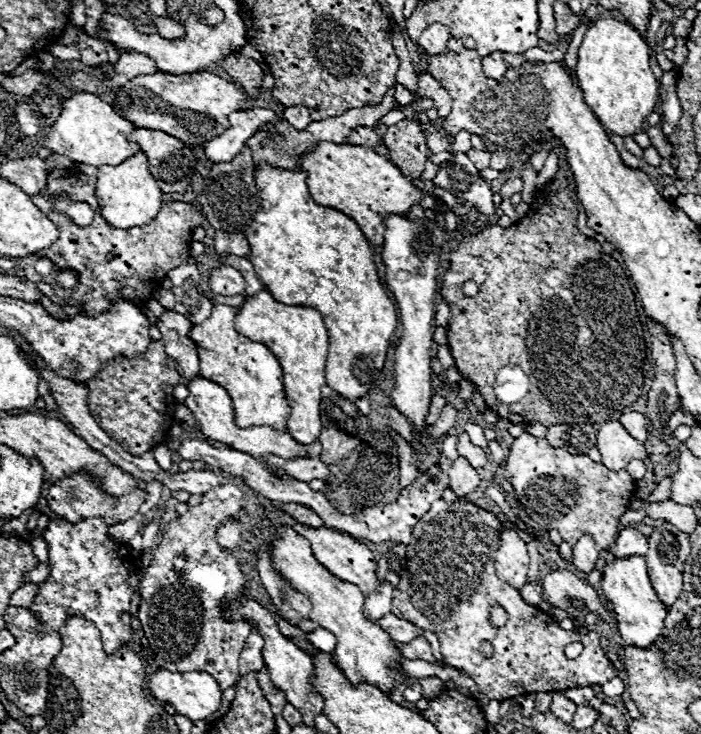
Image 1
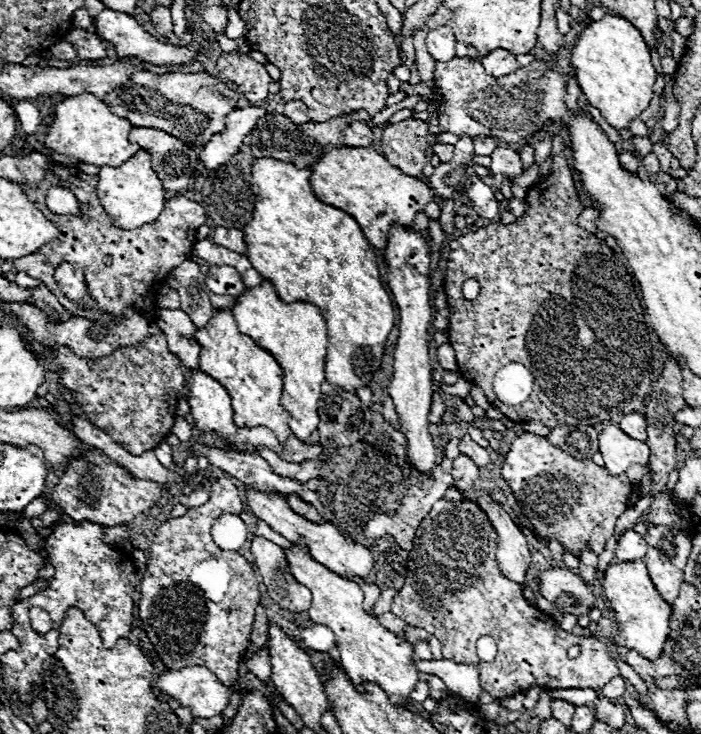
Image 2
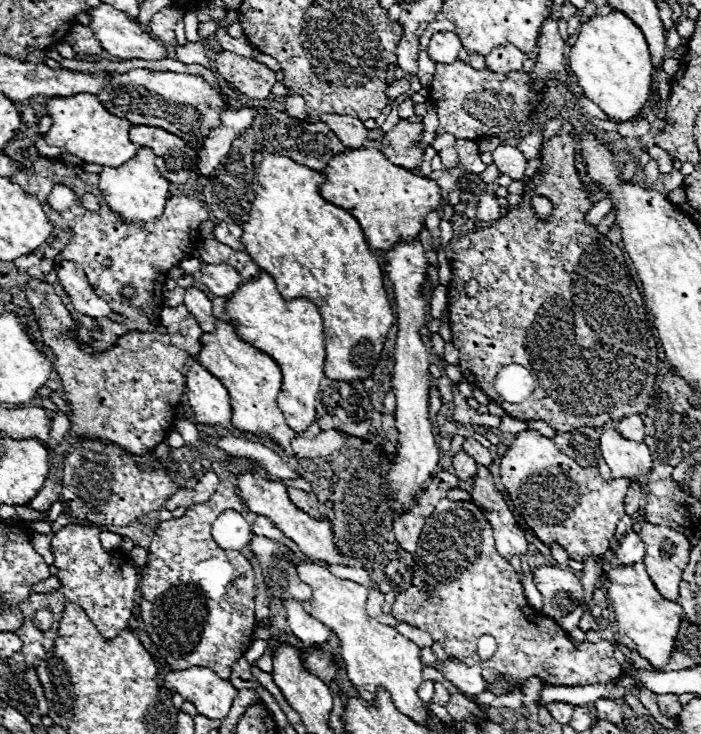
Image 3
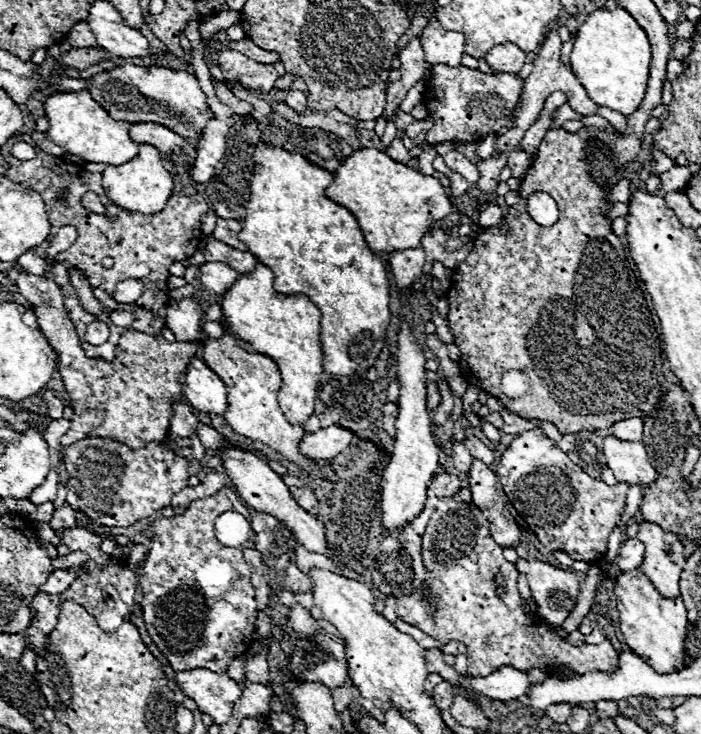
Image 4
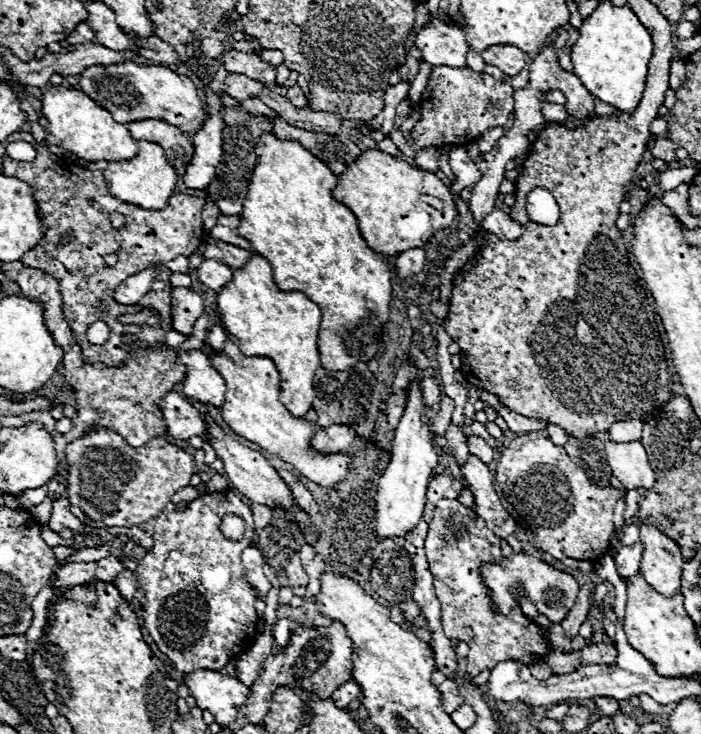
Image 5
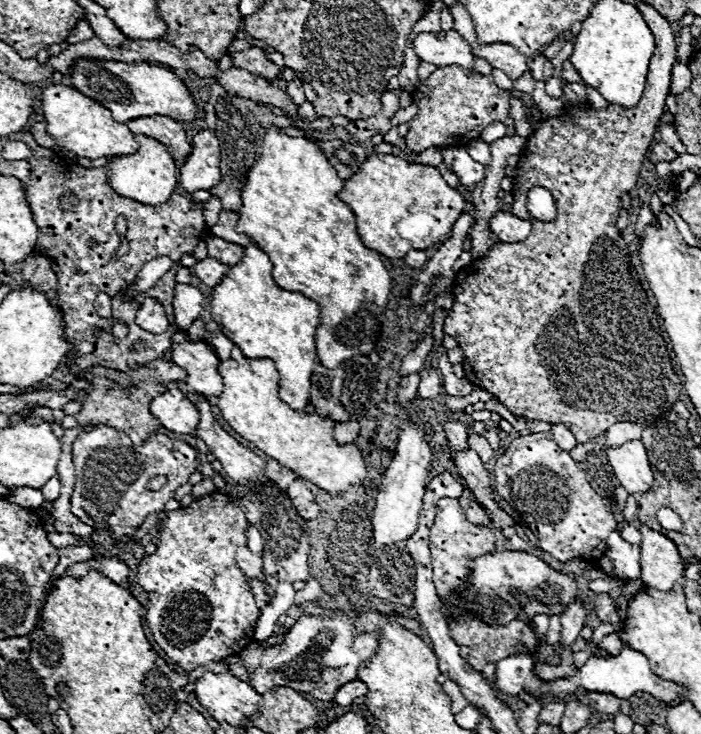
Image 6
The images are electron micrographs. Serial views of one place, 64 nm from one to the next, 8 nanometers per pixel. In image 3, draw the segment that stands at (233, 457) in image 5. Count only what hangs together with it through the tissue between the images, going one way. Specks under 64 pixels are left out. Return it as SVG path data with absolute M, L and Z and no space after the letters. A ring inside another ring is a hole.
M244 470L238 476L238 494L240 498L244 498L246 506L250 512L258 514L258 516L266 516L270 518L286 538L290 538L292 542L298 544L298 548L310 556L312 560L326 560L328 564L340 564L340 566L364 566L362 560L348 560L346 556L342 556L332 540L332 526L326 520L314 520L312 516L308 516L306 512L302 512L300 508L296 508L292 504L292 500L288 498L286 486L280 480L274 480L270 476L262 476L258 470Z

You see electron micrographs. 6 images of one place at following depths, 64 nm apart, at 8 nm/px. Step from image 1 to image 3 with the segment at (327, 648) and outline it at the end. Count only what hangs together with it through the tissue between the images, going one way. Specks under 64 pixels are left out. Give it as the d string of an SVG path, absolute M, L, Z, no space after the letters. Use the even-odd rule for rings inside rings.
M288 598L284 600L284 608L288 610L288 626L296 634L298 640L302 640L304 644L312 644L312 646L320 646L328 642L330 630L318 620L314 620L310 614L306 614L300 602L296 602L294 598Z

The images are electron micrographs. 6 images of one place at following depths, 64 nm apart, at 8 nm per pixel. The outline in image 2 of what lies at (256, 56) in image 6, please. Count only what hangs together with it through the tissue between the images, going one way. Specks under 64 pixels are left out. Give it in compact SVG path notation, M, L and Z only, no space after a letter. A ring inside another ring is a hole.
M224 52L216 60L216 68L222 76L226 76L230 82L234 82L248 100L252 100L252 102L266 100L272 78L270 78L268 70L264 68L264 64L258 64L250 56Z

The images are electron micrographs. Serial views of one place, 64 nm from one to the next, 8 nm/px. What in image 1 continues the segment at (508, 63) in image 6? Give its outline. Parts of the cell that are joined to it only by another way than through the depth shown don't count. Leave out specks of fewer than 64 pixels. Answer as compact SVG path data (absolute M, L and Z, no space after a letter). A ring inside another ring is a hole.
M494 52L494 54L486 56L486 58L482 58L482 68L484 68L484 74L488 78L496 78L498 80L498 78L502 78L506 74L508 64L504 62L502 56L504 56L502 52Z

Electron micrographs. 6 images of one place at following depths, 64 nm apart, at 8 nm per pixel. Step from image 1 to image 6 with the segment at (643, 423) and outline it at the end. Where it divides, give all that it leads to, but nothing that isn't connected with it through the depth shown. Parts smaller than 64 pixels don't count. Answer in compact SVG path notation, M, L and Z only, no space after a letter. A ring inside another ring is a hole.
M616 422L614 426L608 428L606 432L606 446L608 448L618 448L628 440L636 440L642 436L642 426L632 424L632 422Z

